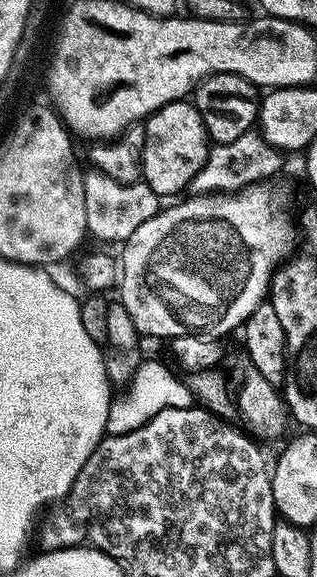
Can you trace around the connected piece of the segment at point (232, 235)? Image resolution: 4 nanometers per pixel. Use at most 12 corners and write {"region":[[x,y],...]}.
{"region":[[278,181],[194,193],[121,244],[139,336],[223,337],[300,231]]}

